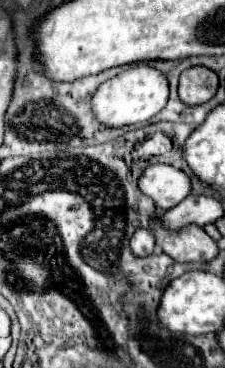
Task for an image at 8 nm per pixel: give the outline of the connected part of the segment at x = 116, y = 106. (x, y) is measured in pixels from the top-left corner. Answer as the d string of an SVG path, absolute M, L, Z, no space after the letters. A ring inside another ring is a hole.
M141 63L141 65L127 67L123 73L105 81L97 89L93 97L93 113L107 127L135 125L135 123L149 121L153 115L157 115L165 107L167 99L169 99L169 81L165 73Z

